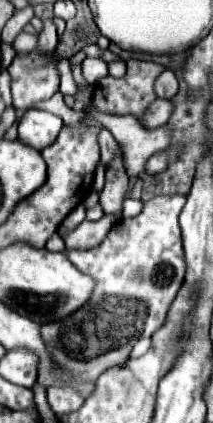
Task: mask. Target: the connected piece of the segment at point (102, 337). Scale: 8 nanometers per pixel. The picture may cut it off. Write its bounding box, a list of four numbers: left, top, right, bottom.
[40,195,186,381]

